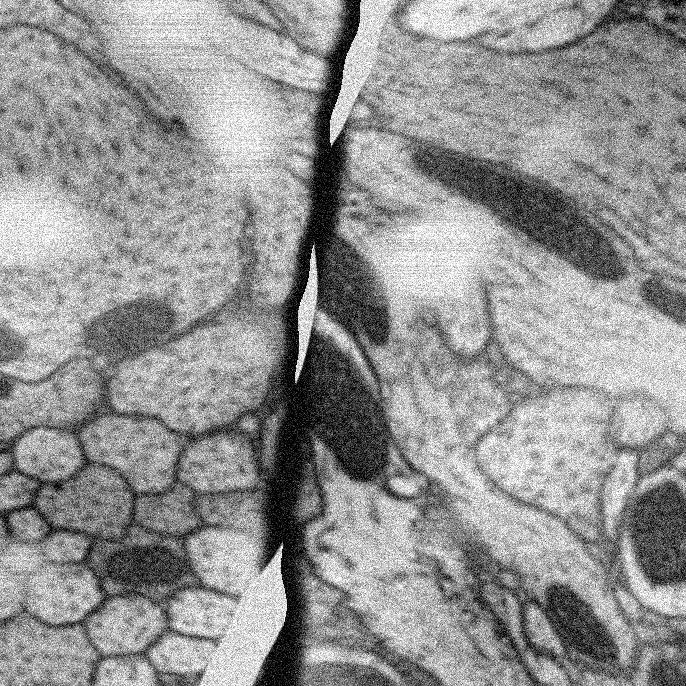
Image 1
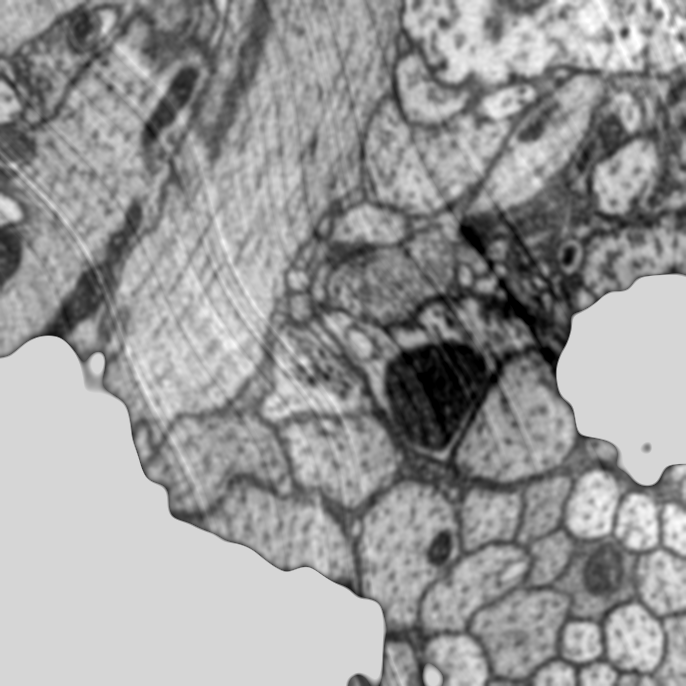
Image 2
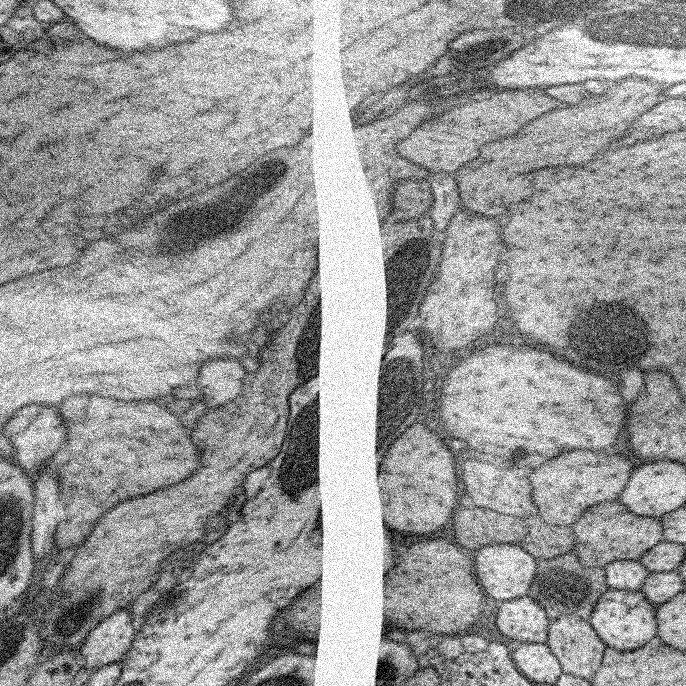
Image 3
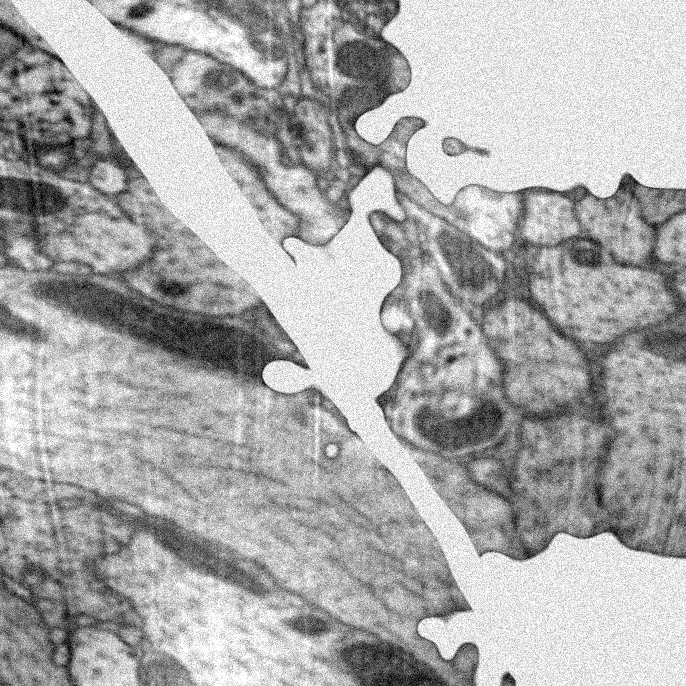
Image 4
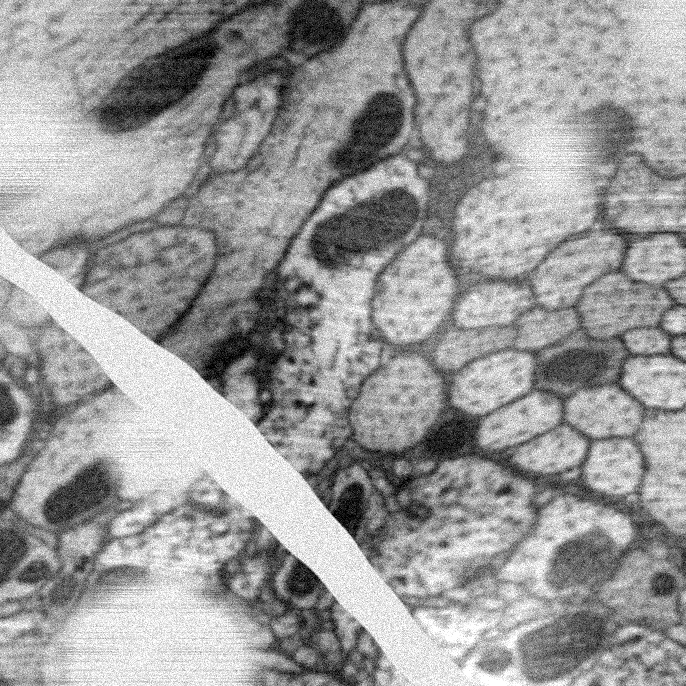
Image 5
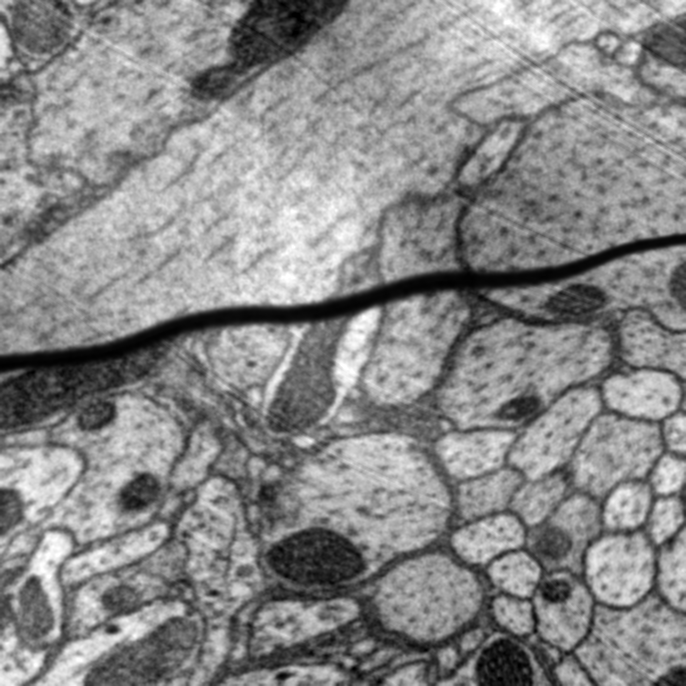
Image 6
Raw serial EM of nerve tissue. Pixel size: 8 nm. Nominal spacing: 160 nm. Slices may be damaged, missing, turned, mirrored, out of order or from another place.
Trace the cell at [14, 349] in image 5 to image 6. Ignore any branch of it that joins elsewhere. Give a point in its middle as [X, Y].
[35, 599]

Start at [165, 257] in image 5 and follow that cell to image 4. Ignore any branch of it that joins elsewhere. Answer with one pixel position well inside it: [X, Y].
[209, 269]

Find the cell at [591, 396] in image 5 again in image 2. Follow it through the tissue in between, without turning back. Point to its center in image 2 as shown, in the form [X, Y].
[668, 583]

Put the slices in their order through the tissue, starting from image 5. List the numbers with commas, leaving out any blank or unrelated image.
5, 1, 3, 2, 4, 6

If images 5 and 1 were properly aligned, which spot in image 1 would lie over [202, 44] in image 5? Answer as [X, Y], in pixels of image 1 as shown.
[491, 183]

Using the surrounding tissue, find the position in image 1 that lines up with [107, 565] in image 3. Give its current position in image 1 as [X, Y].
[553, 573]

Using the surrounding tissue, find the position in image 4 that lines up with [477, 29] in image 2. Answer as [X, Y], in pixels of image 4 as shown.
[40, 207]

